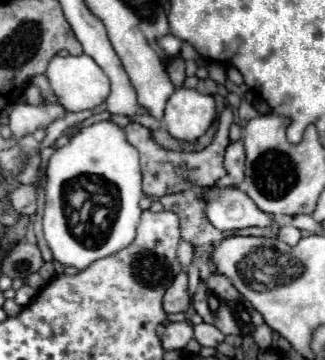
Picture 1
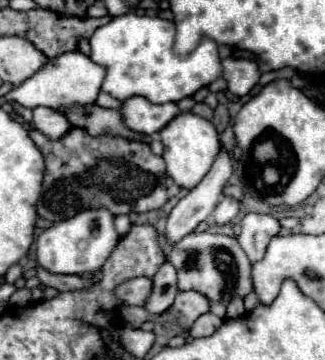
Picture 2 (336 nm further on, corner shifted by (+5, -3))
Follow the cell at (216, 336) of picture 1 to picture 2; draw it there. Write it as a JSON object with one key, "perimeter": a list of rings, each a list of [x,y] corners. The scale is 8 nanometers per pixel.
{"perimeter":[[[205,313],[205,315],[201,315],[201,317],[193,323],[193,327],[189,329],[189,335],[191,335],[191,337],[205,337],[205,335],[213,335],[213,331],[215,331],[221,323],[223,323],[223,319],[221,319],[221,317],[213,315],[213,313]]]}

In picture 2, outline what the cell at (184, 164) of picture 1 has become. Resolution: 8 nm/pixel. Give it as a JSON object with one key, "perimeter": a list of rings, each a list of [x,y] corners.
{"perimeter":[[[31,129],[29,135],[41,149],[47,165],[47,173],[43,179],[43,197],[37,205],[39,215],[47,221],[73,217],[77,213],[77,193],[79,211],[105,207],[113,215],[129,215],[131,211],[135,211],[135,203],[141,199],[141,187],[143,197],[151,199],[153,209],[159,209],[169,199],[165,189],[165,163],[161,157],[153,155],[149,145],[145,143],[135,143],[109,135],[91,137],[81,129],[71,129],[57,141],[45,137],[37,129]]]}

